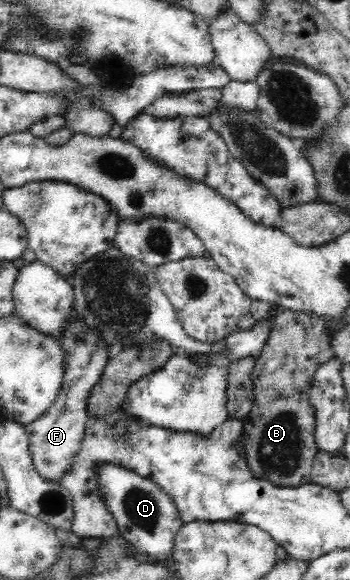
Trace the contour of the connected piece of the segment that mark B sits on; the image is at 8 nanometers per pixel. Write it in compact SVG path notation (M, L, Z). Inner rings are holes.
M291 309L276 313L271 331L263 343L253 367L251 377L254 401L247 419L242 423L245 460L255 478L262 478L277 486L299 486L310 483L314 458L319 452L314 441L315 413L309 402L310 388L315 371L326 361L334 358L328 344L329 331L322 318Z

